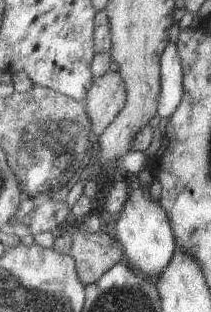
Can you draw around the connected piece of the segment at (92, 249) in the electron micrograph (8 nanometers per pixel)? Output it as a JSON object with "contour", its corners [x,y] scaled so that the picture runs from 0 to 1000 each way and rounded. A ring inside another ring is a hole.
{"contour":[[[384,721],[346,740],[336,766],[327,817],[351,830],[370,891],[398,913],[450,907],[502,869],[588,837],[583,804],[498,737],[441,747]]]}

